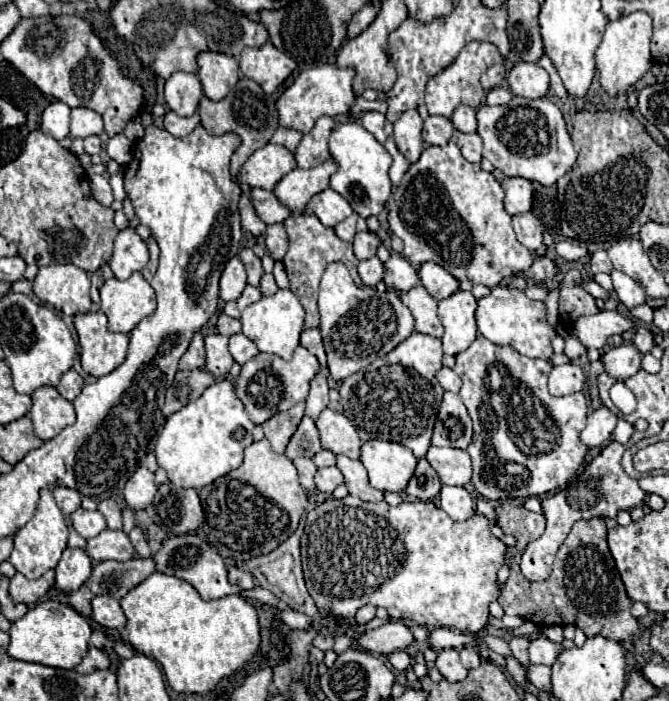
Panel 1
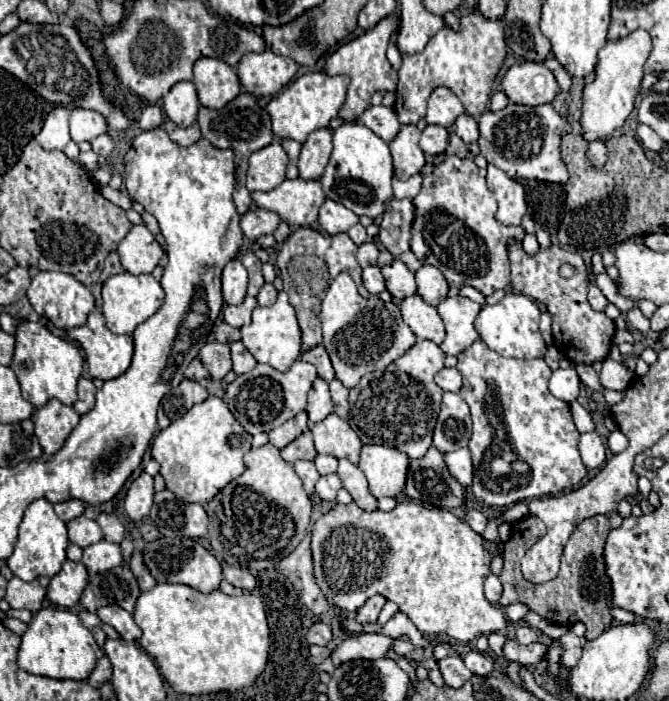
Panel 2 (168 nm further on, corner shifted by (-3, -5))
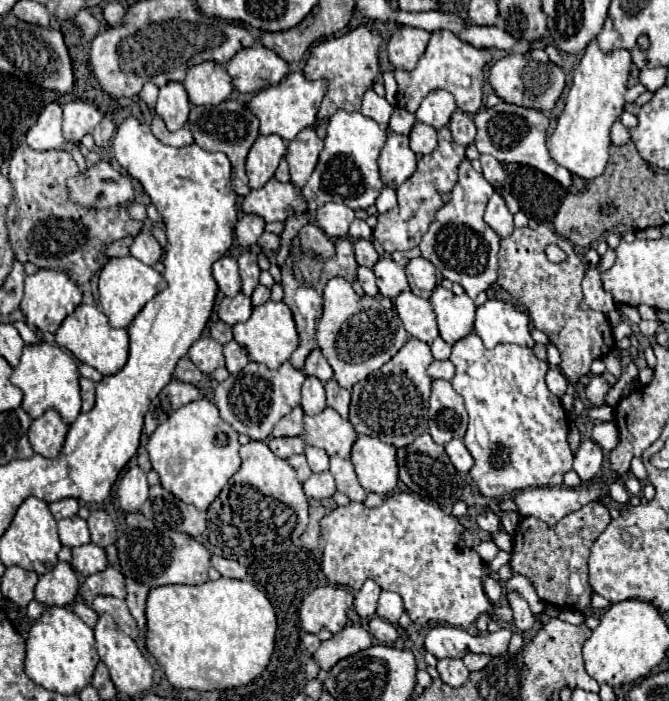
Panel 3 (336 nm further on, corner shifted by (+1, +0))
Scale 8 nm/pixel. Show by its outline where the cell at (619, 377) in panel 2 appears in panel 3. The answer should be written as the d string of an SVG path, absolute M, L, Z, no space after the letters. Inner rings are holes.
M594 375L594 377L590 379L588 387L586 387L586 397L588 397L588 401L590 401L592 405L600 407L600 405L604 405L604 397L606 397L608 389L610 389L610 383L608 383L602 375Z

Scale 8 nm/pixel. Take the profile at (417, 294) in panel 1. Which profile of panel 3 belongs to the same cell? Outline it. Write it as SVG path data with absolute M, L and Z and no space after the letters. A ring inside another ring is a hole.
M410 289L400 293L394 301L396 313L400 315L404 329L408 335L426 341L428 345L438 337L438 325L436 325L436 313L432 313L432 305L428 299L416 297Z

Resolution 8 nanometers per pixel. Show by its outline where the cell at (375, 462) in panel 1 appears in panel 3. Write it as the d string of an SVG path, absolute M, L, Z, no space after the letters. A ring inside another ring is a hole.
M360 435L352 447L352 463L360 485L366 491L386 495L398 483L396 447L382 443L376 437Z

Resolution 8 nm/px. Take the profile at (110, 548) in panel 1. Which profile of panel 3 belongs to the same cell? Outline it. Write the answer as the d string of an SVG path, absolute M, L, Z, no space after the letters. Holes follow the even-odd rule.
M86 543L86 545L72 549L70 565L74 569L78 569L78 573L82 573L82 575L92 575L92 573L106 569L108 557L106 557L106 551L102 547L94 545L94 543Z

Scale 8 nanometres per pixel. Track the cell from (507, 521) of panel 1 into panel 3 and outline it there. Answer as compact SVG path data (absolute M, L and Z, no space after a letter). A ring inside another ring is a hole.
M598 501L568 513L552 529L548 529L538 517L522 517L514 533L514 547L510 551L508 565L514 575L524 575L532 581L538 597L546 605L554 605L558 609L588 611L592 607L590 599L594 593L588 583L590 547L608 527L608 523L610 513Z

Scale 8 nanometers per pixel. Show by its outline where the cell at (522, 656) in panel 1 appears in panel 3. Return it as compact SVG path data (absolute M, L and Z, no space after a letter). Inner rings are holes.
M508 593L508 603L514 611L514 625L518 633L528 633L534 625L534 615L528 607L528 603L518 593Z

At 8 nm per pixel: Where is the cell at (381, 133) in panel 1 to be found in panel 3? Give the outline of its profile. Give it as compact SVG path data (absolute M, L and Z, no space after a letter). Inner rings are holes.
M372 89L366 91L364 99L362 99L362 115L374 119L380 127L388 127L388 121L392 117L394 105L390 105L384 97L378 97Z

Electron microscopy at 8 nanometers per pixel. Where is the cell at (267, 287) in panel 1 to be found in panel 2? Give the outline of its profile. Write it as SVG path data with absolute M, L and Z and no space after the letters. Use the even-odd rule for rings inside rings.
M264 284L262 290L260 290L260 294L256 296L256 300L258 300L260 306L270 306L270 304L276 302L276 294L278 292L276 292L276 288L272 284Z

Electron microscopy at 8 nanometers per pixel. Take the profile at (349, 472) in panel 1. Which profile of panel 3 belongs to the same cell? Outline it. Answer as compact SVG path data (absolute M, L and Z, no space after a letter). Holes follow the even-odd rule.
M330 457L330 473L336 479L336 489L342 491L350 501L360 501L364 503L366 499L366 491L362 489L362 485L358 483L354 465L348 459L340 459L340 457Z

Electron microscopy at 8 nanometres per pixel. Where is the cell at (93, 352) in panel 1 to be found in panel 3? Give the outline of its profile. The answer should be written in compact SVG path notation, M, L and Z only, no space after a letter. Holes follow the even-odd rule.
M78 305L72 315L64 319L60 329L56 331L56 343L68 349L76 359L94 367L102 375L118 373L128 359L128 331L126 329L112 329L108 325L106 315L96 305Z

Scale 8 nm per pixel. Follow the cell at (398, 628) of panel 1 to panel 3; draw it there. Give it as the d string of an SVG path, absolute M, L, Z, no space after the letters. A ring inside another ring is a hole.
M350 625L350 627L344 627L340 633L336 633L332 639L324 641L312 657L318 661L322 669L330 671L340 659L358 651L364 651L370 645L372 645L372 635L360 625Z

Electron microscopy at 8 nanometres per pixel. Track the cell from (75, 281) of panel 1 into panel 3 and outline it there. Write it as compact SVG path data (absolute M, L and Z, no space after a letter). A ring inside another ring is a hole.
M38 269L34 275L26 277L26 289L20 303L20 309L24 311L26 319L42 333L56 333L56 329L62 325L62 321L82 303L82 291L76 283L70 281L70 277L64 271L52 271L52 269Z

